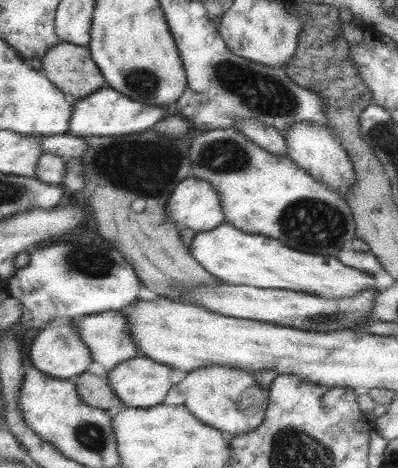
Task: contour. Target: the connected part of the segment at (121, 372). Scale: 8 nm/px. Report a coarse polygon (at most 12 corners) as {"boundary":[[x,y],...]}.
{"boundary":[[139,355],[105,377],[121,404],[149,408],[172,385],[168,366]]}

